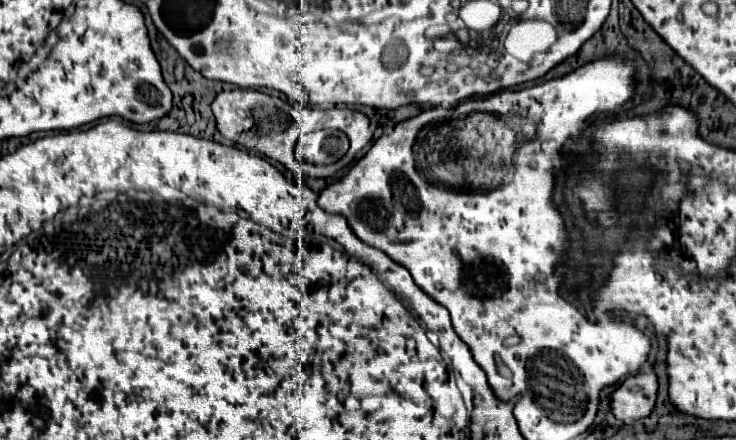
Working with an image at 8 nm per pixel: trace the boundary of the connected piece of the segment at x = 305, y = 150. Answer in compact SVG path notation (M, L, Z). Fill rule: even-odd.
M323 128L299 138L295 152L303 162L331 164L337 162L349 148L349 140L341 130Z

